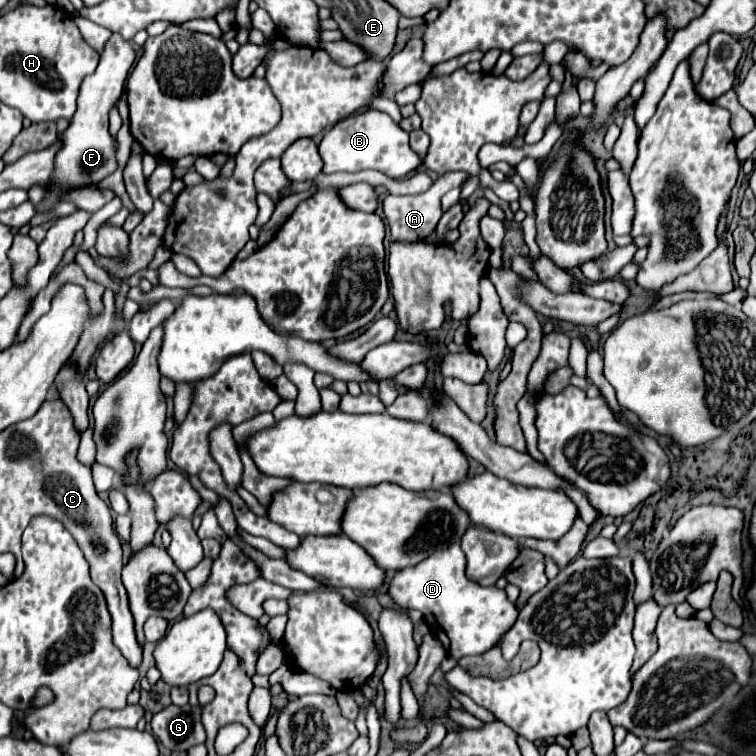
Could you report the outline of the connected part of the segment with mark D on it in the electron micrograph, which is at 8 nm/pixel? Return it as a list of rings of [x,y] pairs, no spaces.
[[[452,544],[448,550],[434,552],[428,560],[396,572],[388,590],[396,604],[420,610],[424,620],[436,620],[436,635],[454,660],[488,652],[516,622],[516,606],[506,598],[506,592],[468,580],[464,566],[466,558],[460,544]]]

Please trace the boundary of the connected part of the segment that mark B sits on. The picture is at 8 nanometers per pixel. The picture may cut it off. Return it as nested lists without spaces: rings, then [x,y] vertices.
[[[372,108],[352,114],[332,126],[320,142],[320,156],[324,162],[322,174],[360,172],[372,168],[390,178],[406,178],[422,164],[418,154],[408,144],[408,132],[404,132],[388,114]]]

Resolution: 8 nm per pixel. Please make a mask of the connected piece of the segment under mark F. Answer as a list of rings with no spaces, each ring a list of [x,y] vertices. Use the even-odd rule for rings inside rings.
[[[112,34],[112,38],[108,40],[106,48],[100,54],[98,68],[82,82],[76,114],[72,116],[68,128],[58,136],[58,140],[62,142],[62,148],[54,156],[52,176],[44,188],[44,200],[34,206],[36,214],[48,214],[56,204],[62,202],[66,192],[98,184],[118,168],[116,142],[108,128],[108,112],[120,98],[120,90],[124,88],[124,82],[134,64],[134,58],[136,58],[136,52],[132,44],[122,40],[118,34]]]

